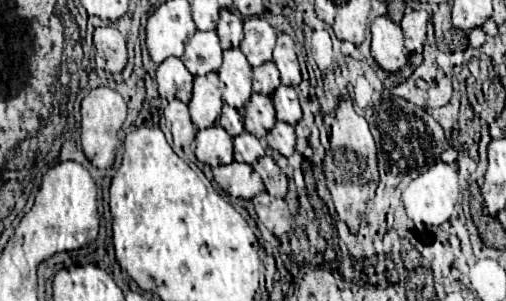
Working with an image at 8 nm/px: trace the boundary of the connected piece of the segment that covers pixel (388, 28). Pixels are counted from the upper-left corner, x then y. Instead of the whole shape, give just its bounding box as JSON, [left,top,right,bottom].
[371,16,407,72]

